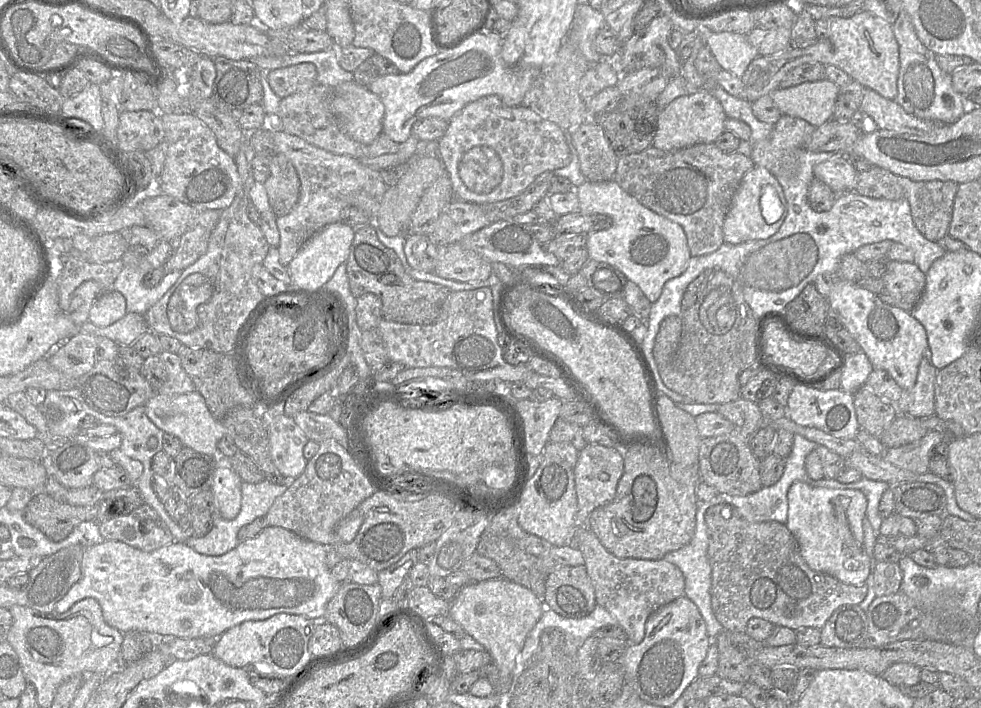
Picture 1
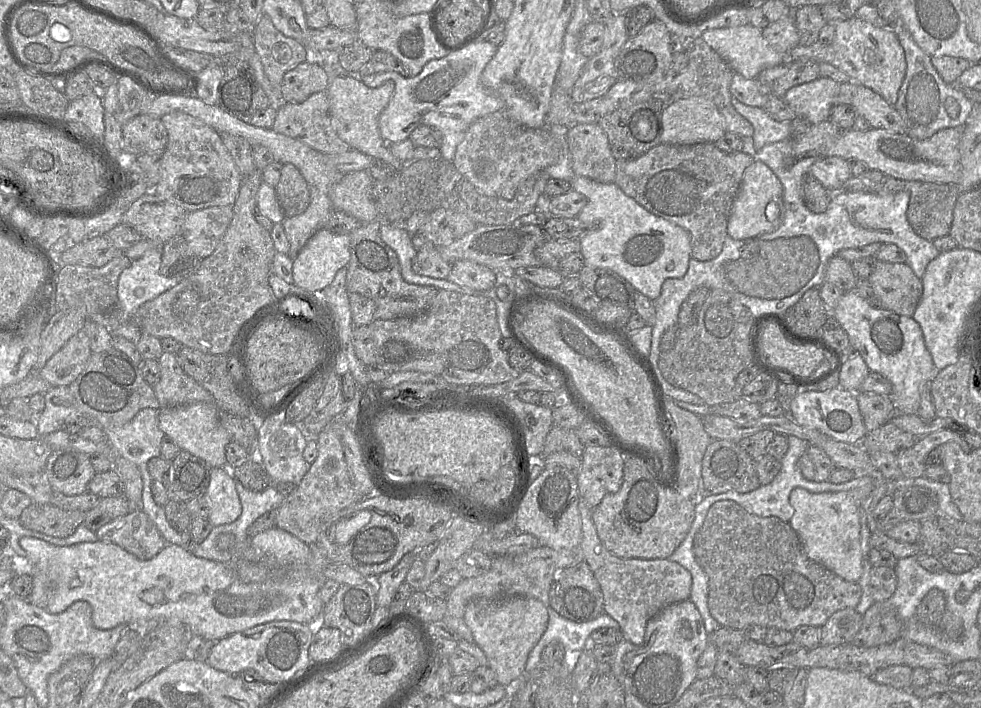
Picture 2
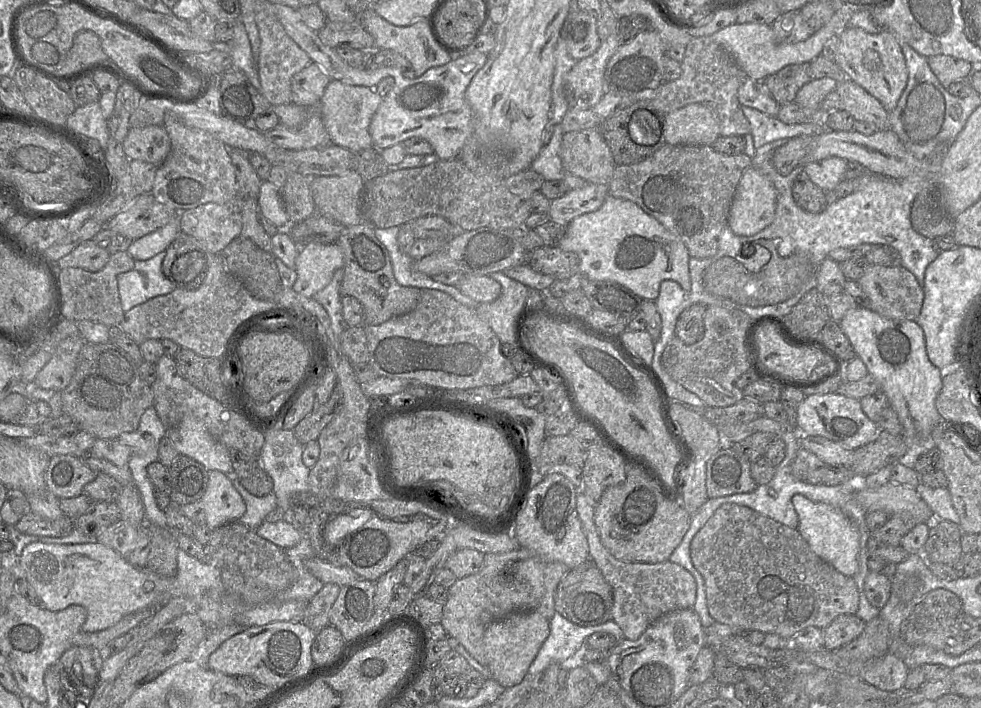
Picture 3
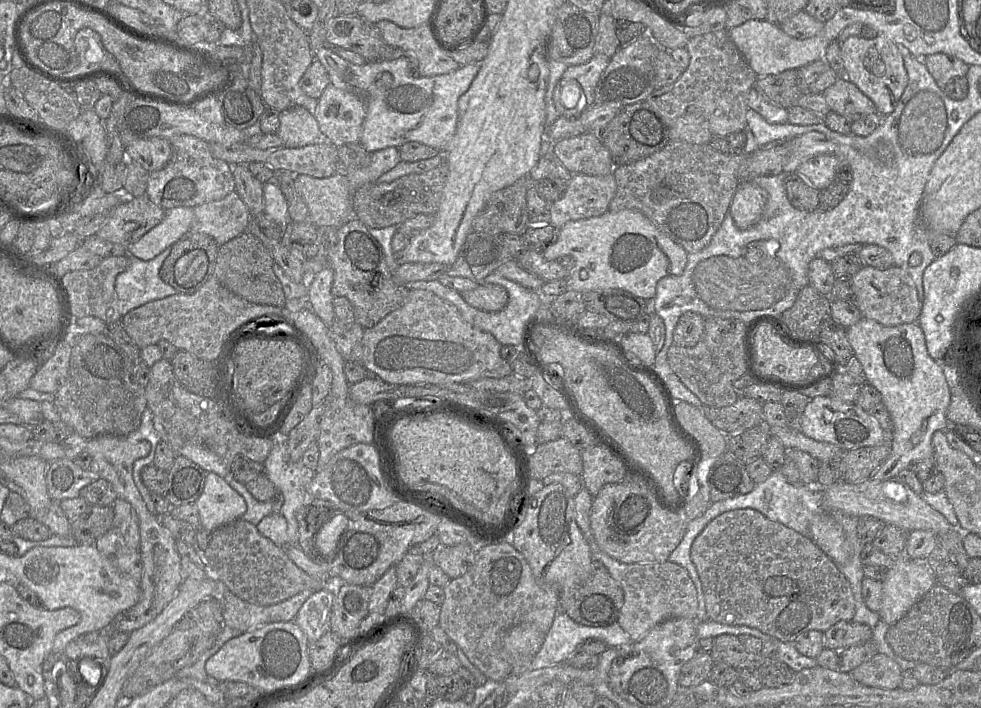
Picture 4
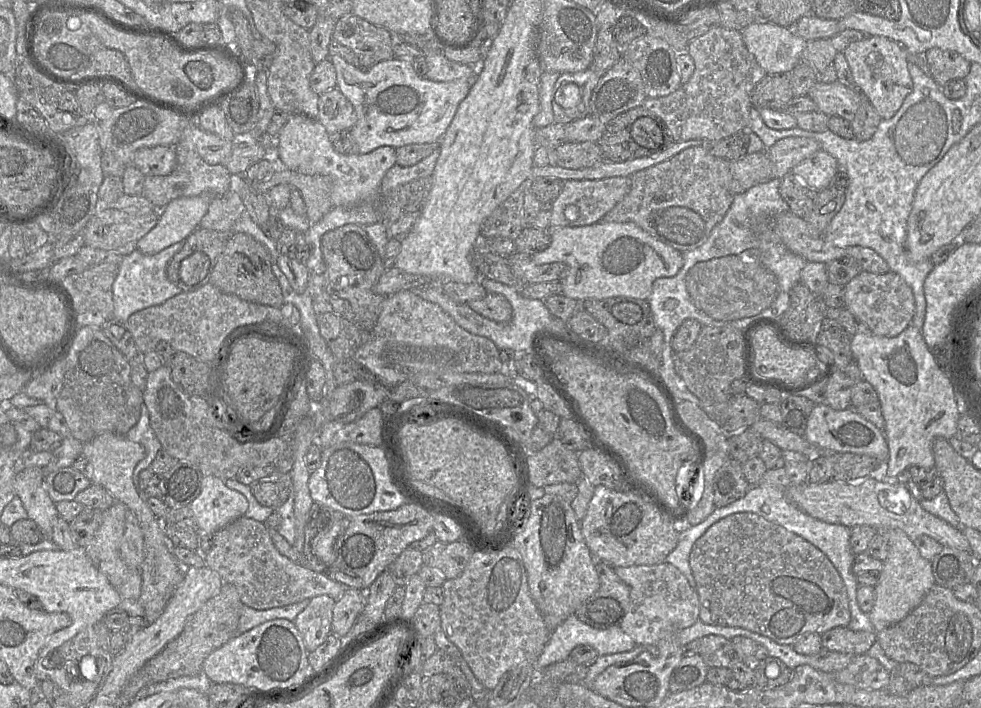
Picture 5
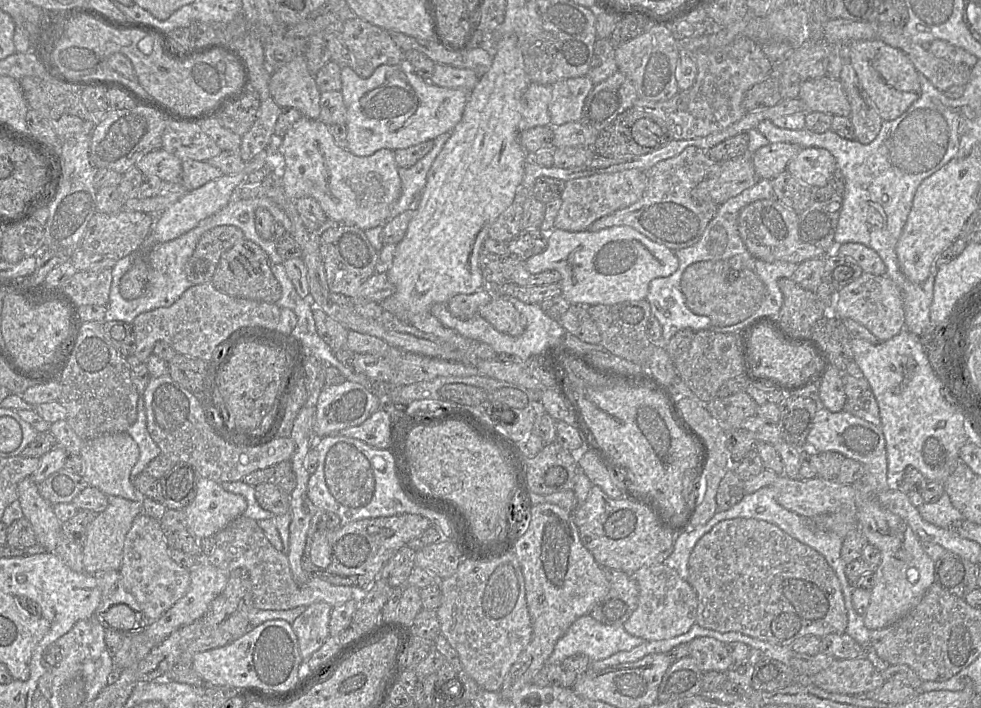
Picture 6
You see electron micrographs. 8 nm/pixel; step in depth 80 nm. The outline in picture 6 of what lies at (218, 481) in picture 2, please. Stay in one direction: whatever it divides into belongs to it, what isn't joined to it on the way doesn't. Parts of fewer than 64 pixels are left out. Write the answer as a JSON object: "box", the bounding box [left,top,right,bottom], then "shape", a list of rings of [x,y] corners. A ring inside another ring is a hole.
{"box":[184,477,247,539],"shape":[[[200,477],[197,494],[184,511],[187,530],[197,539],[214,537],[247,508],[246,499],[223,489],[220,483]]]}

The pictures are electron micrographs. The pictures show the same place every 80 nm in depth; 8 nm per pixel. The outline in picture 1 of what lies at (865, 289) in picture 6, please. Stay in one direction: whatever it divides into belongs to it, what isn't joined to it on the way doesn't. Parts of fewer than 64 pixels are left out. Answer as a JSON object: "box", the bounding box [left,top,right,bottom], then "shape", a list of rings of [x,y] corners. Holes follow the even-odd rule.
{"box":[877,261,926,312],"shape":[[[889,261],[882,280],[884,291],[877,296],[906,312],[919,303],[926,284],[925,274],[914,262]]]}

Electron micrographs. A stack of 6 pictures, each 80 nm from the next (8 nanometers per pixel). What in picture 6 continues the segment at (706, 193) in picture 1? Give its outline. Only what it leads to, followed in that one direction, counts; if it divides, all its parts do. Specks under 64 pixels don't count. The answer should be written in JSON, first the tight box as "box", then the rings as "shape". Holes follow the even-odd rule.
{"box":[587,146,719,251],"shape":[[[694,146],[686,147],[680,154],[658,162],[647,171],[647,187],[637,202],[596,220],[587,230],[630,226],[672,251],[694,245],[715,216],[719,205],[699,202],[692,198],[691,191],[708,176],[716,163],[708,156],[707,151]]]}

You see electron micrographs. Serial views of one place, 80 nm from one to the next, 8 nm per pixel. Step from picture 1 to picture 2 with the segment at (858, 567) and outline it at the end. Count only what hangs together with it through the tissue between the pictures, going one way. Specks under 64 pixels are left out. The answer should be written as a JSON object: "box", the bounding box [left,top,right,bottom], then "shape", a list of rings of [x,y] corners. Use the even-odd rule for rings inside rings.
{"box":[789,483,872,583],"shape":[[[872,483],[843,492],[811,493],[797,487],[789,496],[794,509],[789,524],[798,534],[807,556],[848,582],[857,583],[863,574],[859,510],[869,500],[872,490]]]}

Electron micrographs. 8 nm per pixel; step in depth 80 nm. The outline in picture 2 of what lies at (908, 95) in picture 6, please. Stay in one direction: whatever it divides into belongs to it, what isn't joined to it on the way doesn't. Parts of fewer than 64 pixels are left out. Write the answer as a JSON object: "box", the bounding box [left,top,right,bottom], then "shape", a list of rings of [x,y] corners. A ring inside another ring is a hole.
{"box":[815,17,906,106],"shape":[[[853,17],[835,23],[835,36],[828,46],[817,49],[815,62],[825,62],[846,73],[851,80],[879,94],[894,106],[906,72],[904,50],[893,29],[877,27]]]}

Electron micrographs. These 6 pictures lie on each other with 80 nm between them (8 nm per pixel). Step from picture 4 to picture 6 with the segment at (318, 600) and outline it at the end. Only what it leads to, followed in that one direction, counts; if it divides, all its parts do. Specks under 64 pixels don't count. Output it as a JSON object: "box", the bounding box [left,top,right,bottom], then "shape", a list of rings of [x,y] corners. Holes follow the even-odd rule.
{"box":[291,602,332,660],"shape":[[[315,602],[307,606],[291,624],[303,660],[308,659],[330,636],[329,621],[332,608],[325,602]]]}

